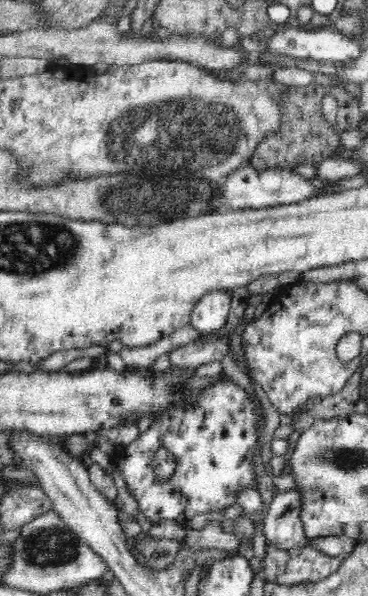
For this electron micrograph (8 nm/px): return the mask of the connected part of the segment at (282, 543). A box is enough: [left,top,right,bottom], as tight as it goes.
[262,490,310,549]

